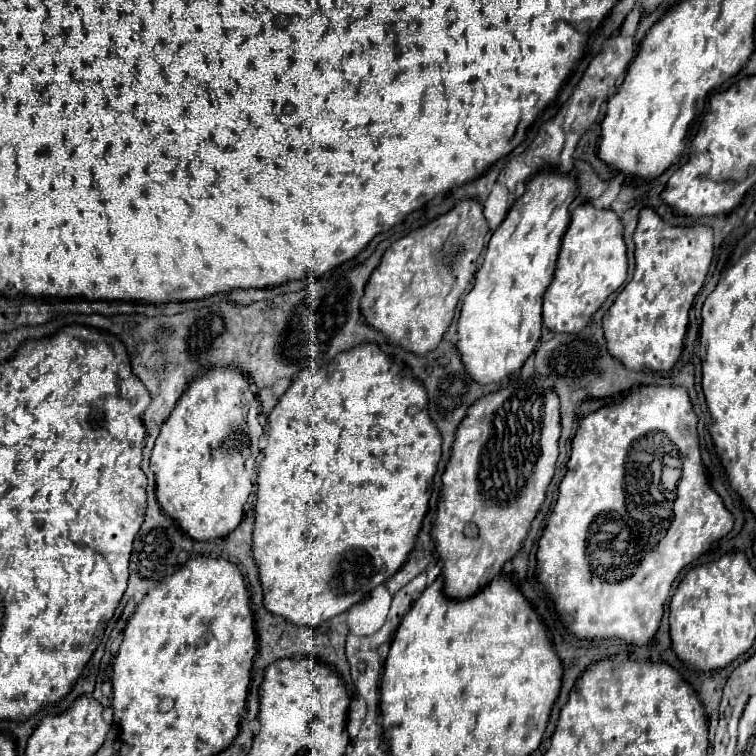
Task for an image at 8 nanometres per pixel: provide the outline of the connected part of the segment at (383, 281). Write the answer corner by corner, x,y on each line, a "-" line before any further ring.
467,198
429,224
419,226
405,238
393,242
373,270
361,300
361,314
367,324
381,330
389,342
415,354
433,350
449,328
455,306
477,272
487,236
489,226
481,204

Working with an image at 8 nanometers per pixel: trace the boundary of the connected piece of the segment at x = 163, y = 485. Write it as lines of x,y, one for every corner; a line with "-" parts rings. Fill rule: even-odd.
215,366
201,378
195,378
179,398
175,410
161,426
161,434
153,446
151,470
157,484
157,502
175,518
193,540
215,540
227,536
243,520
243,508
253,484
253,462
259,456
261,404
251,392
249,376
237,366

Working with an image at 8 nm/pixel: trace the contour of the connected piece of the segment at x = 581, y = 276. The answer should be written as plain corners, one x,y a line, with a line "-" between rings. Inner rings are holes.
585,202
579,204
571,212
571,224
567,234
561,242
561,252
557,260
557,270
553,276
551,286
547,288
543,296
543,322
551,332
567,332
573,334
577,330
583,330
589,322
589,318
599,310
599,306
623,286
627,280
627,246
623,240
623,222
613,210
599,210
593,204

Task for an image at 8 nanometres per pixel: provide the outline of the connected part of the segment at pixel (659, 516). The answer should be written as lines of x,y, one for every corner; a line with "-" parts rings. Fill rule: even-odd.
641,386
633,392
629,392
621,404
605,406
597,412
591,412
579,422
577,434
571,442
571,458
567,464
567,474
559,486
559,498
557,504
549,516
547,528
539,540
537,550
537,574
539,582
547,588
549,596
557,604
557,612
563,620
563,624
569,626
569,630
579,638
621,638
631,644
647,644
663,618
663,606
669,598
671,586
679,572
689,566
693,560
697,560
701,554
705,554
713,542
723,538
733,528
733,514
723,506
723,500
719,494
711,488
709,478
705,476
705,468
701,462
701,450
699,450
699,436
697,436
697,414
691,406
689,394
681,386

